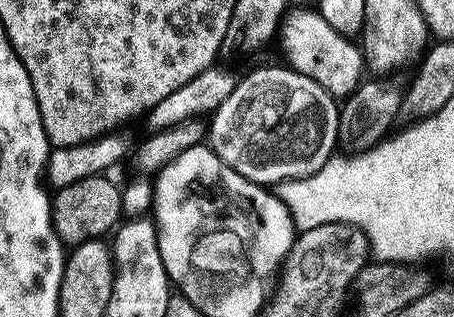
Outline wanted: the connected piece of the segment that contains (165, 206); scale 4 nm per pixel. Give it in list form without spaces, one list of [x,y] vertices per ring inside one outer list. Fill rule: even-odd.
[[[208,145],[190,147],[161,167],[154,179],[151,210],[156,211],[156,236],[165,261],[171,261],[176,253],[186,253],[186,243],[194,245],[194,237],[188,231],[200,231],[200,225],[232,227],[236,237],[224,247],[230,247],[231,256],[247,257],[250,261],[252,258],[251,270],[264,277],[273,261],[279,262],[287,254],[294,238],[294,224],[282,200],[261,184],[243,179]],[[260,247],[268,259],[260,256]]]

